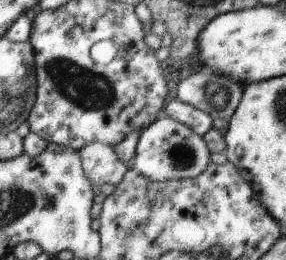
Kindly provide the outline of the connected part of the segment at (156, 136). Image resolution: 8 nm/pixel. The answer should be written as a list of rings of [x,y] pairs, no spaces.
[[[170,116],[153,121],[142,131],[137,141],[137,152],[134,156],[133,169],[154,182],[195,178],[210,163],[212,152],[208,149],[203,136],[198,135],[191,127],[180,123]]]

